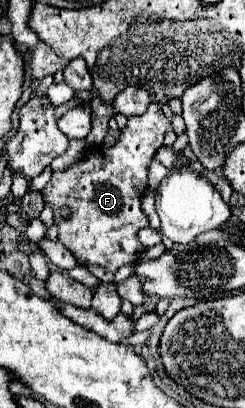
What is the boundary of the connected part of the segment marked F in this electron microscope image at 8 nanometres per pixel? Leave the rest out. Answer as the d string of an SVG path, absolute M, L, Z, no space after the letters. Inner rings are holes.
M149 104L145 114L129 118L115 146L91 146L77 164L63 172L53 172L41 194L53 208L59 240L81 262L101 266L113 274L123 264L135 262L135 254L143 250L137 232L149 226L149 218L141 210L141 196L147 190L147 168L155 152L163 146L163 134L169 130L171 122L163 116L159 104ZM61 208L69 208L67 218L61 216Z

